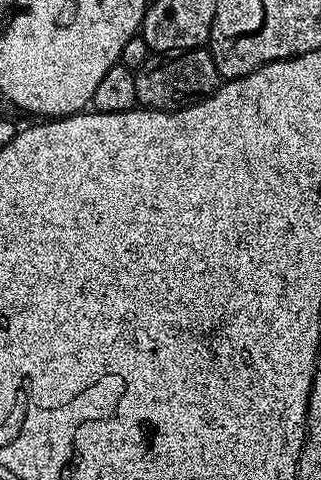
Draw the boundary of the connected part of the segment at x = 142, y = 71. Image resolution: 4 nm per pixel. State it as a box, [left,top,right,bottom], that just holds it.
[135,46,222,112]

